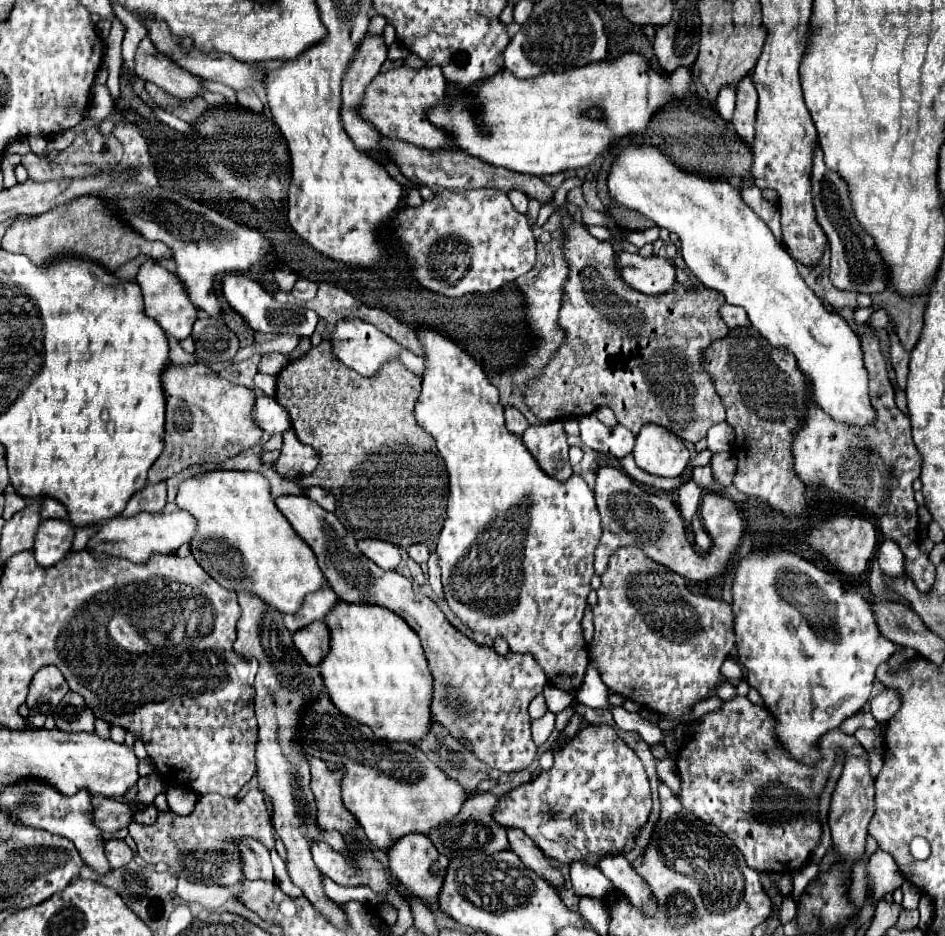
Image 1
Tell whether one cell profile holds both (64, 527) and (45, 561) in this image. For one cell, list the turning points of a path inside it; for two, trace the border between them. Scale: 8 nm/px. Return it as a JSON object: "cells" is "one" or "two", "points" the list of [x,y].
{"cells":"one","points":[[41,532]]}

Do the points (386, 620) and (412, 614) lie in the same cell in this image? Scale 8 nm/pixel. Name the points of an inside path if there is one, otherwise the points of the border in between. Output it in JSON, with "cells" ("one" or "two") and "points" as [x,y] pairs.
{"cells":"two","points":[[339,600],[346,603],[381,605],[390,611],[394,611],[396,615],[404,619],[420,638],[428,667]]}

